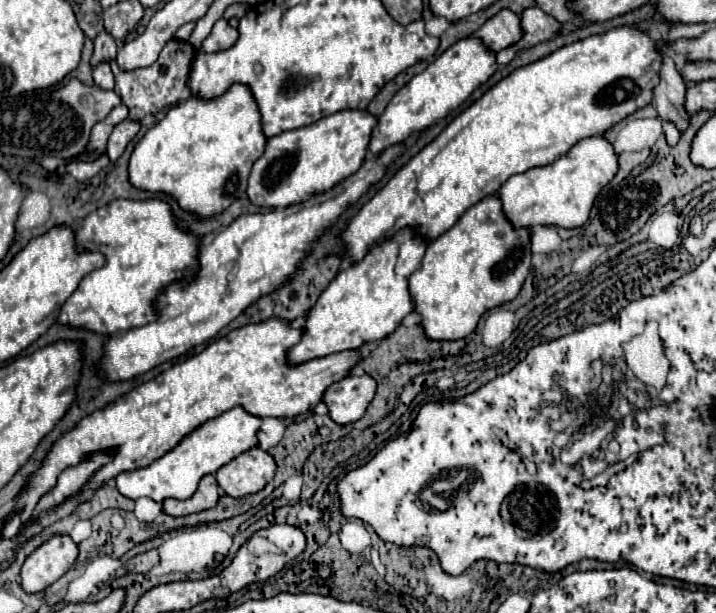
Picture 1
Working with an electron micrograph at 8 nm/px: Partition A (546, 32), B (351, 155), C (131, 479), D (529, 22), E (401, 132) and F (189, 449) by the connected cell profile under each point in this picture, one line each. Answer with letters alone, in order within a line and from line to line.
A D
B
C F
E

